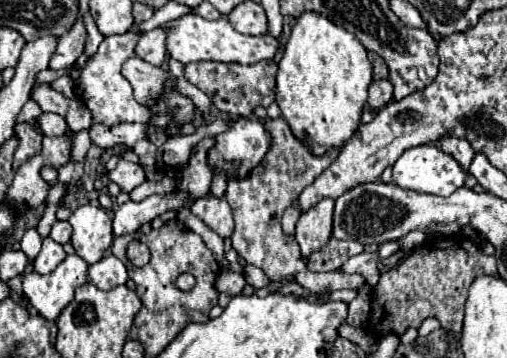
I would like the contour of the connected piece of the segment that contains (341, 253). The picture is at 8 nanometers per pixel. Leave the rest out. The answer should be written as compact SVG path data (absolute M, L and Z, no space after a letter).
M331 238L323 250L313 252L307 258L307 268L313 272L331 272L331 270L337 270L339 266L343 266L347 258L361 254L361 252L363 252L363 244L359 244L359 242Z

